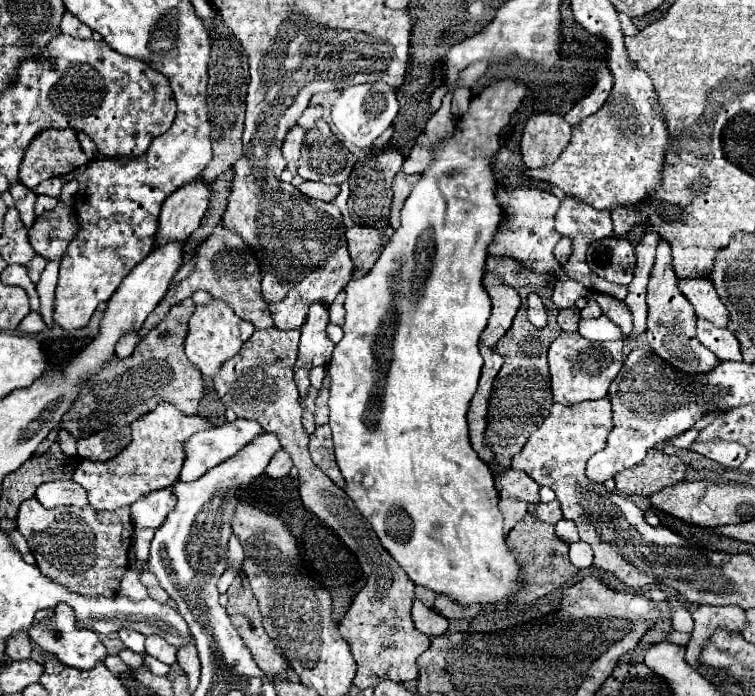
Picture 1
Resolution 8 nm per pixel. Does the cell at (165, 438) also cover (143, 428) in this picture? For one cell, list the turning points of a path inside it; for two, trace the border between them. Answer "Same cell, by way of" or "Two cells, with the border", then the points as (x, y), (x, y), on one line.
Same cell, by way of (155, 433)

